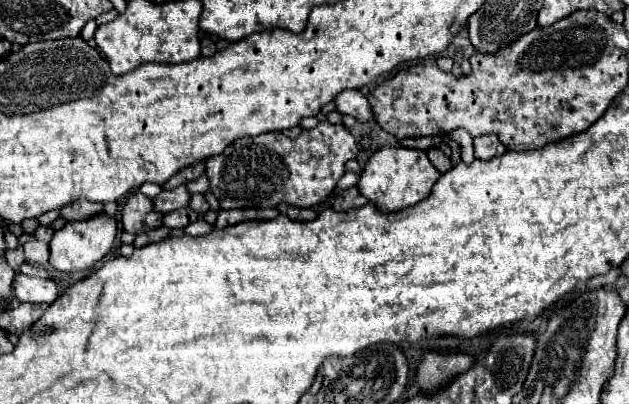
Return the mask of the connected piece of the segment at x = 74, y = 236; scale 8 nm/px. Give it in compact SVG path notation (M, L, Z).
M97 213L97 217L87 217L81 221L69 221L65 223L65 227L61 227L59 231L55 231L49 247L51 247L51 257L49 263L57 269L57 271L83 271L83 269L91 269L97 261L101 261L117 235L117 219L103 213Z

